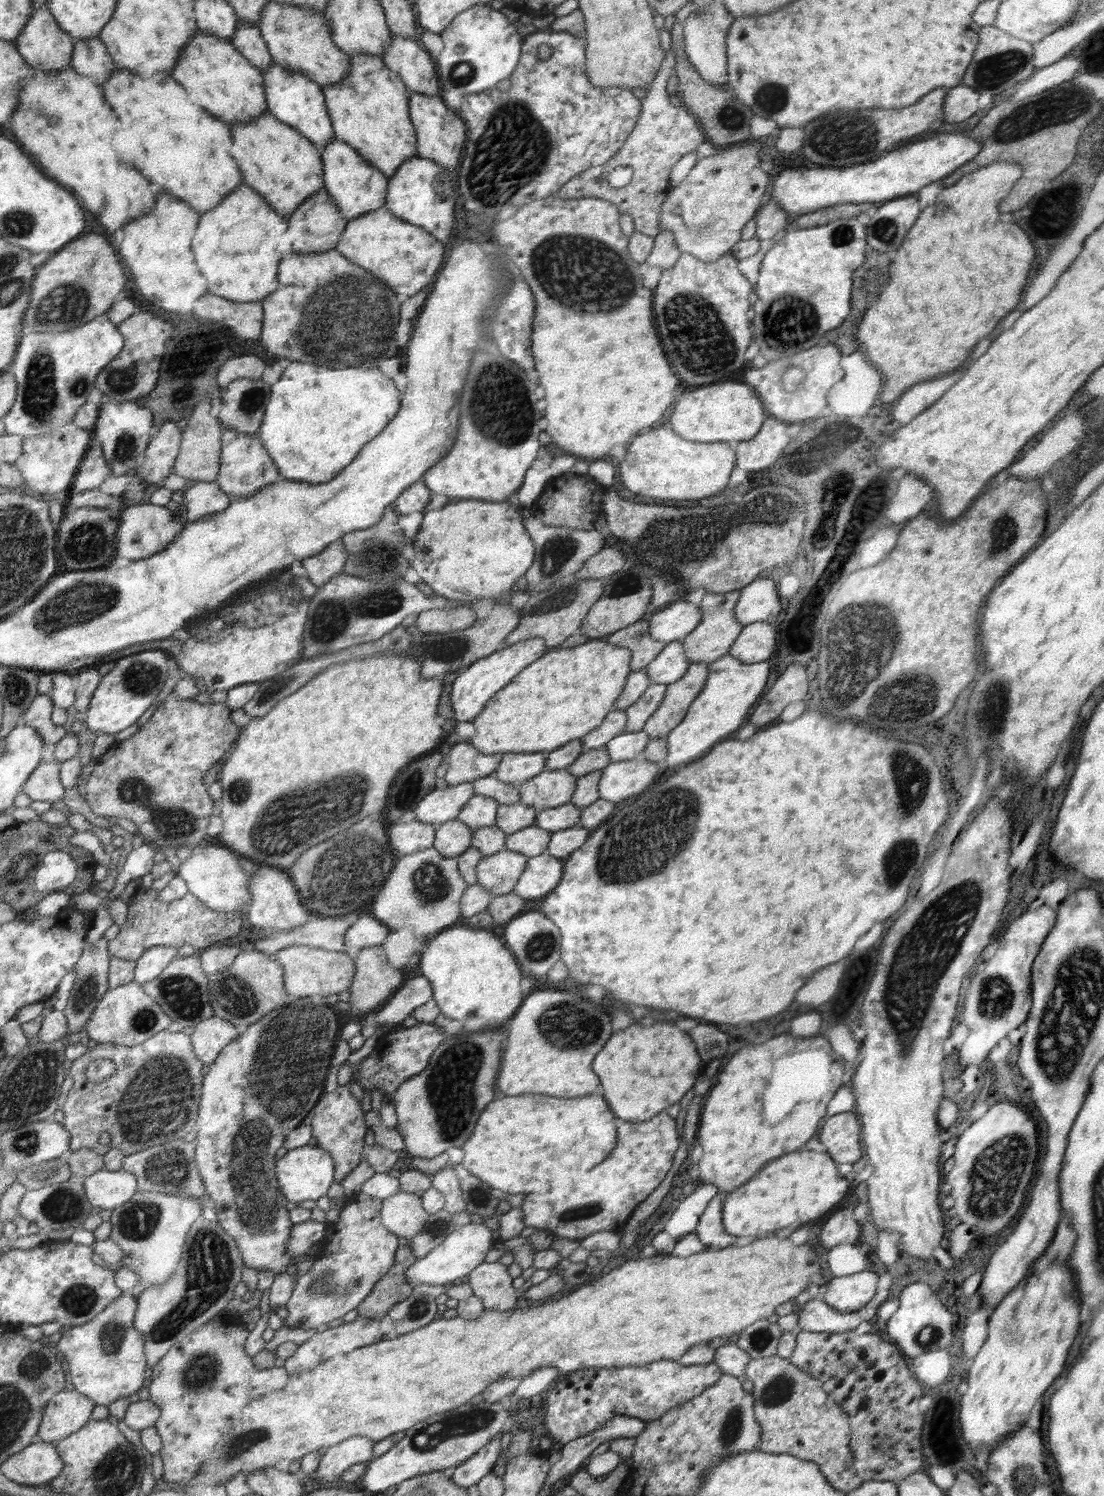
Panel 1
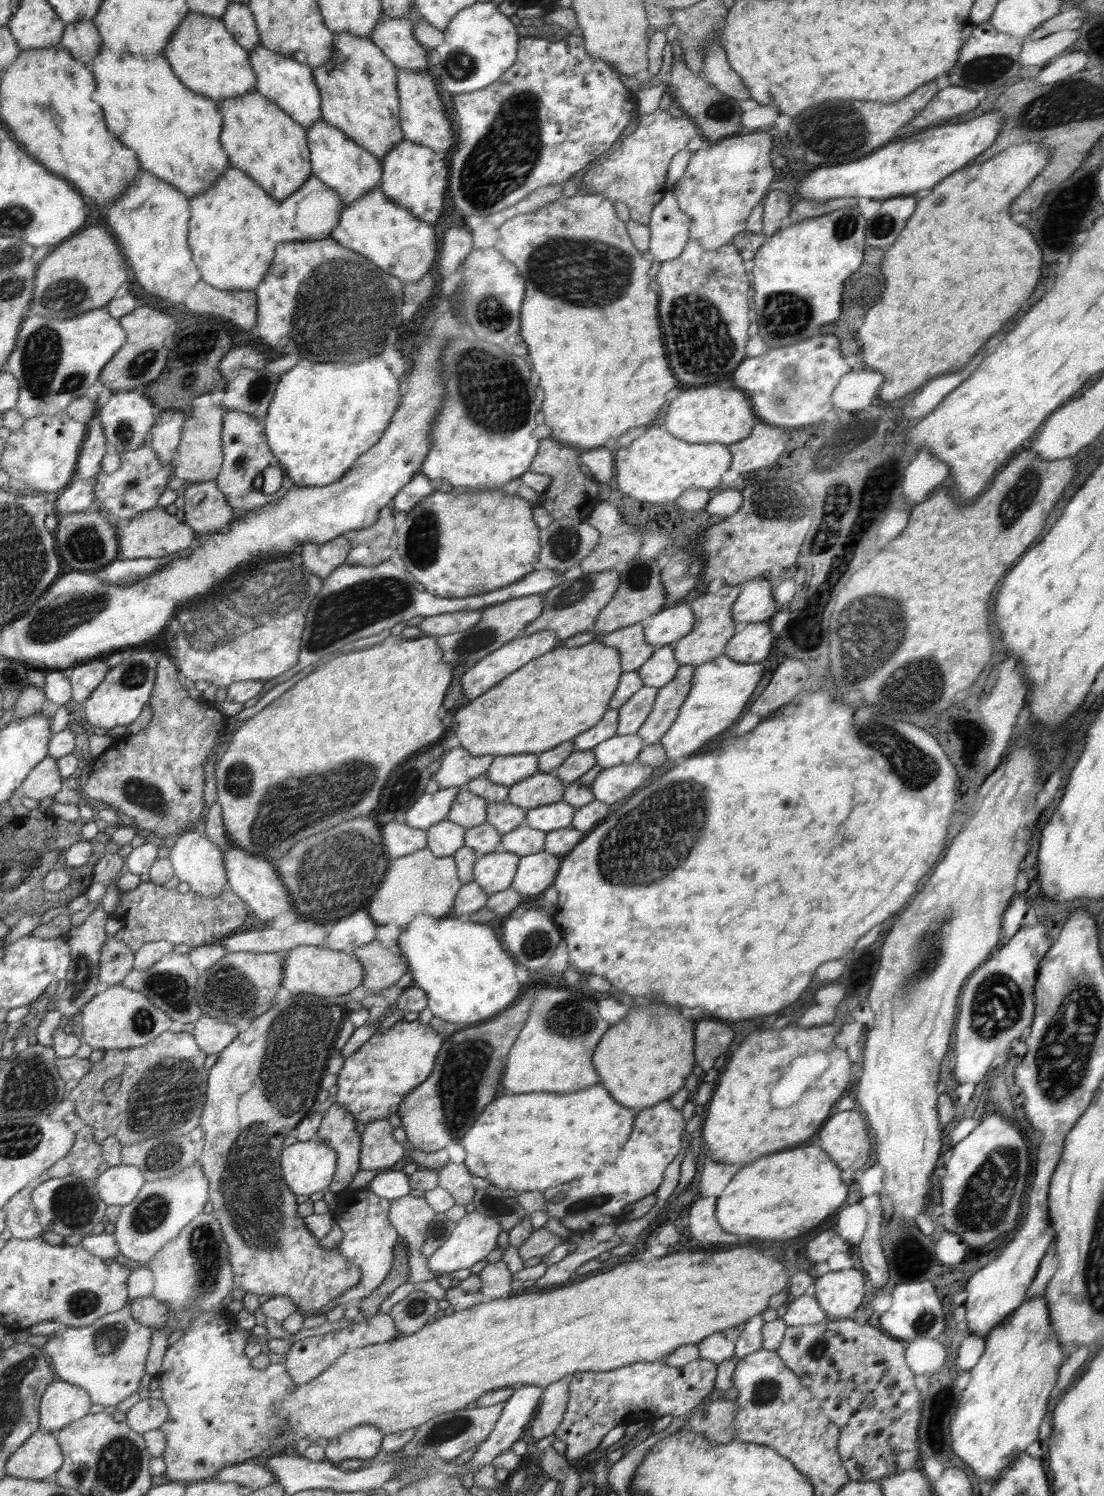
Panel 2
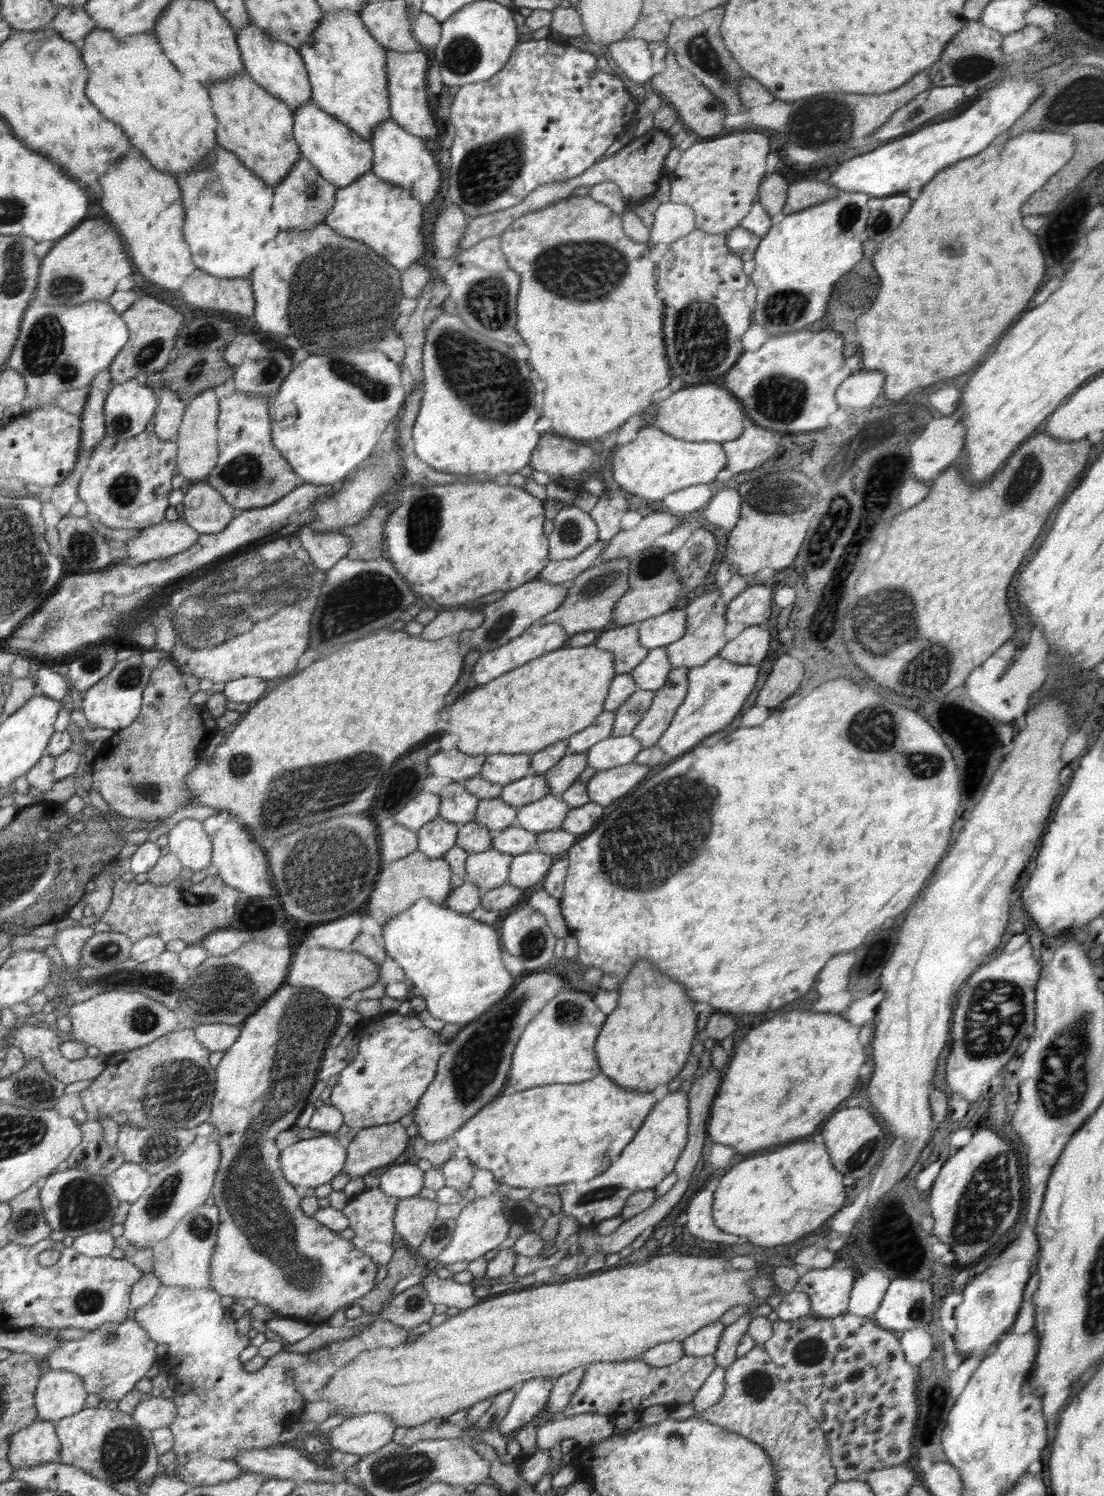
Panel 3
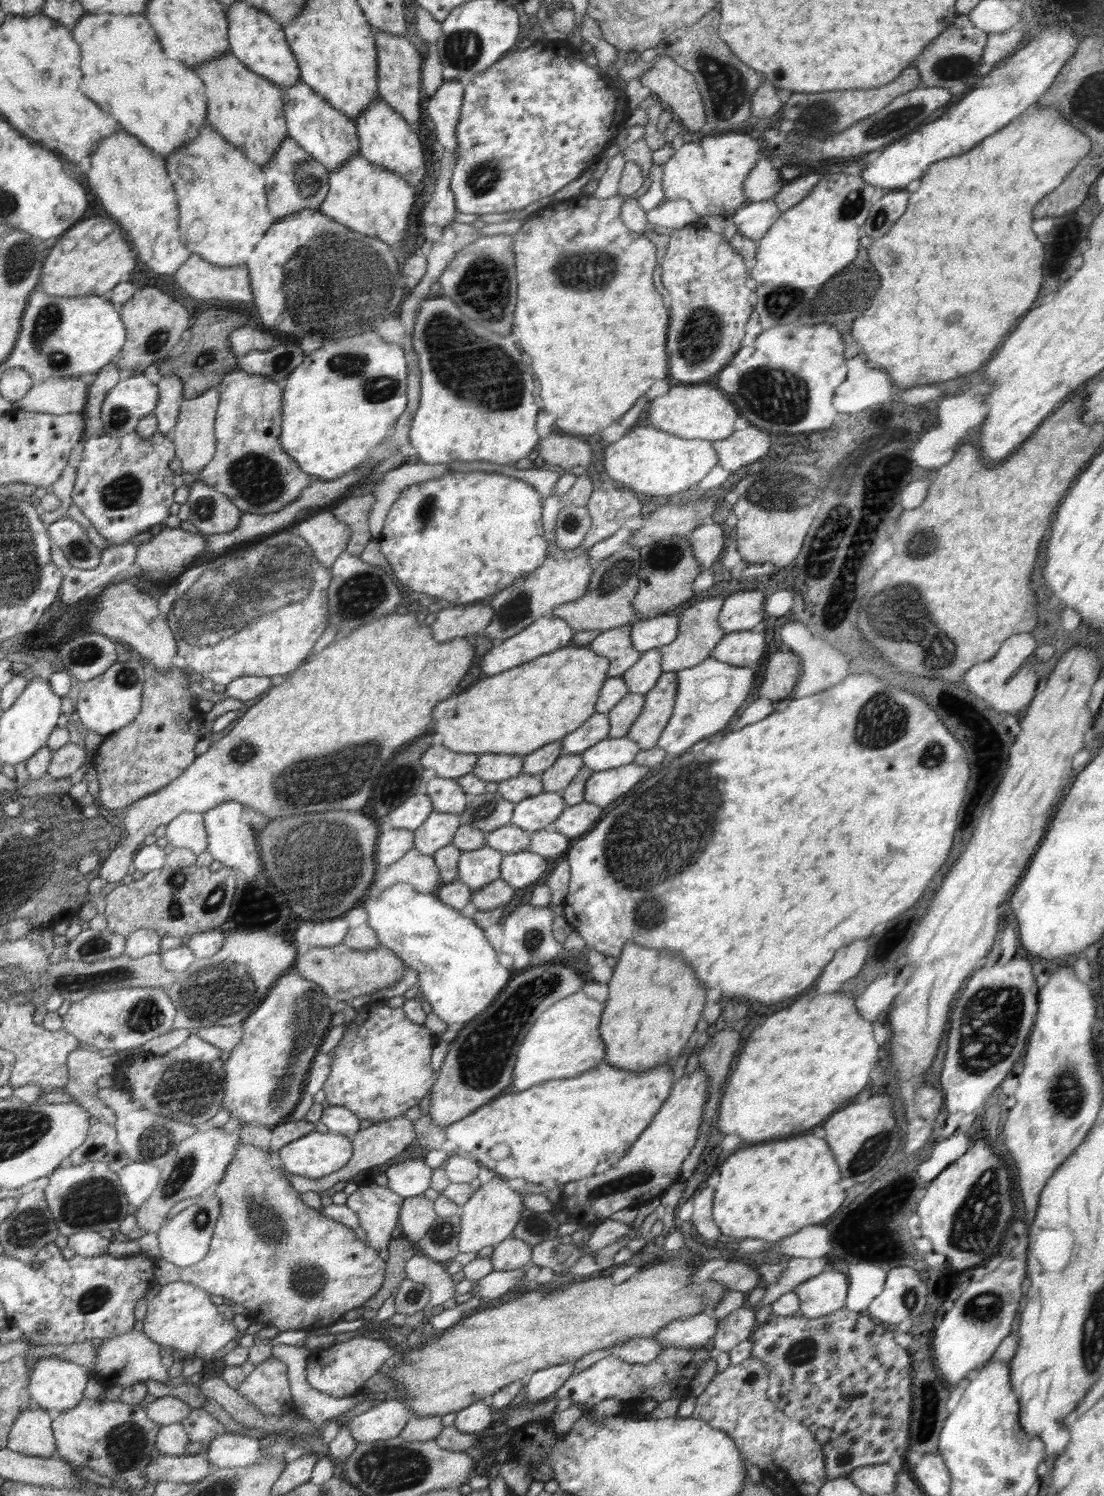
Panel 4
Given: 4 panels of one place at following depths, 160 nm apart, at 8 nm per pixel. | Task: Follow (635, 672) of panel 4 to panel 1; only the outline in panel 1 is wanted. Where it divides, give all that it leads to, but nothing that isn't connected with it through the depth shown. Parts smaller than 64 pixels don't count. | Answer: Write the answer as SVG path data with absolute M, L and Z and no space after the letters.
M680 640L667 643L666 648L644 671L652 684L671 685L684 676L690 664L690 659L686 657L685 644Z

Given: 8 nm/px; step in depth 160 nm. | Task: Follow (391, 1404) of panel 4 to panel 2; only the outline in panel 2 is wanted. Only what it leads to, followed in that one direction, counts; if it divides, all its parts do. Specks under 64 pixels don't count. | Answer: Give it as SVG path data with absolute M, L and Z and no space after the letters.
M360 1425L348 1429L324 1442L325 1460L333 1465L338 1462L351 1461L352 1458L370 1459L378 1456L383 1444L383 1431L372 1425Z

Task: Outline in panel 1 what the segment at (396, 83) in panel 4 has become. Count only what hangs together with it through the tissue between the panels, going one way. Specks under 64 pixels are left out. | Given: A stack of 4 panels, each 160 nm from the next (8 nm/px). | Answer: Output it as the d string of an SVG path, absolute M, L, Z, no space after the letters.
M410 92L410 115L419 144L418 157L433 160L448 169L454 168L460 162L464 142L467 142L464 140L467 138L464 120L456 116L454 109L448 110L440 98L414 92Z

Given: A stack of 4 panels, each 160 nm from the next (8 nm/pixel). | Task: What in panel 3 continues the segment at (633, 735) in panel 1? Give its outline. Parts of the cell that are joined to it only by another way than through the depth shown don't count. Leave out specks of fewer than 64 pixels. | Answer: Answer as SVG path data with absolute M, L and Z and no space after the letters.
M630 734L610 736L591 746L585 753L588 766L603 771L632 763L642 749L640 741Z

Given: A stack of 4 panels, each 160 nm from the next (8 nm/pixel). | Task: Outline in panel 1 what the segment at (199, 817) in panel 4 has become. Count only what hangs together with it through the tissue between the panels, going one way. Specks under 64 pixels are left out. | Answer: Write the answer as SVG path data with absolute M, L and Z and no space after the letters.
M220 845L201 847L179 865L177 875L186 881L188 890L206 906L217 911L235 911L251 904L250 874L238 864L233 851Z

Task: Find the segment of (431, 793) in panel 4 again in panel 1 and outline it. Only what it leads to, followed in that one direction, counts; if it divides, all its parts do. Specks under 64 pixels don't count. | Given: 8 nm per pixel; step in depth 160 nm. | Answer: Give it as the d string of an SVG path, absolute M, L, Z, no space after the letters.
M474 795L458 813L457 819L469 826L473 831L492 826L497 817L499 802L482 795Z

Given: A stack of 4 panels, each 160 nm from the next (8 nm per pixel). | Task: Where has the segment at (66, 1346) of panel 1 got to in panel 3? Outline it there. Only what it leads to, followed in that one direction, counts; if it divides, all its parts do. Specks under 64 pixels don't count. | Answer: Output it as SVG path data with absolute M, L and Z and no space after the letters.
M127 1318L124 1322L108 1322L96 1330L87 1331L82 1339L61 1339L47 1361L51 1369L76 1373L87 1385L88 1394L95 1394L106 1402L119 1401L134 1390L136 1383L152 1368L156 1345L134 1318Z

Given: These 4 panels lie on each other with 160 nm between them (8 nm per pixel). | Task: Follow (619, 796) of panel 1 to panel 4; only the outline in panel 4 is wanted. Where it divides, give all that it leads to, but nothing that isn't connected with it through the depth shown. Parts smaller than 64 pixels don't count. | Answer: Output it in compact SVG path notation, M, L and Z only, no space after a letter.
M632 762L618 768L593 771L585 784L584 801L604 808L618 796L626 795L632 786L637 788L648 769Z

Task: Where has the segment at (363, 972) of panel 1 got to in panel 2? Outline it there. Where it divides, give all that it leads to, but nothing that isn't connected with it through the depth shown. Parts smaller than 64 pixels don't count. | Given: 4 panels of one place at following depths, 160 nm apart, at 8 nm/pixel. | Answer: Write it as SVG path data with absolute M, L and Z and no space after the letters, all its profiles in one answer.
M376 938L357 946L352 952L366 971L362 985L369 994L384 993L407 972L407 963L385 949Z

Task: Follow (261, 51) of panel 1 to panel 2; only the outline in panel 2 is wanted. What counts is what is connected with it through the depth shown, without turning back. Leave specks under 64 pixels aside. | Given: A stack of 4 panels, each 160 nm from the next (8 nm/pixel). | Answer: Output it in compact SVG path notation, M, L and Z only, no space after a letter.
M230 1L222 22L237 44L247 52L261 45L260 36L249 6L243 2Z

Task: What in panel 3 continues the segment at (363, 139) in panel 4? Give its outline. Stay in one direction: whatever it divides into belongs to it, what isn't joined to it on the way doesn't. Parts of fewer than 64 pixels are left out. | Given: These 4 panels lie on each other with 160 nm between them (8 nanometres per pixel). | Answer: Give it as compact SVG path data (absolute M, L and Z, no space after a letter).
M390 118L376 128L374 136L370 137L369 141L375 154L371 172L386 182L405 188L411 195L424 203L424 206L428 206L428 202L434 198L436 190L440 188L442 176L440 176L440 170L436 166L434 156L424 146L420 137L410 134L403 127L400 127L394 119Z

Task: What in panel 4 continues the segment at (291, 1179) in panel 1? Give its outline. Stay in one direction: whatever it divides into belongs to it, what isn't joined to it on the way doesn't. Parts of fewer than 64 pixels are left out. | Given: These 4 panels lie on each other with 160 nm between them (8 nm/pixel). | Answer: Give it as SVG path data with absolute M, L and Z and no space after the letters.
M314 1130L279 1150L282 1168L309 1179L326 1177L348 1164L352 1143L347 1135Z

